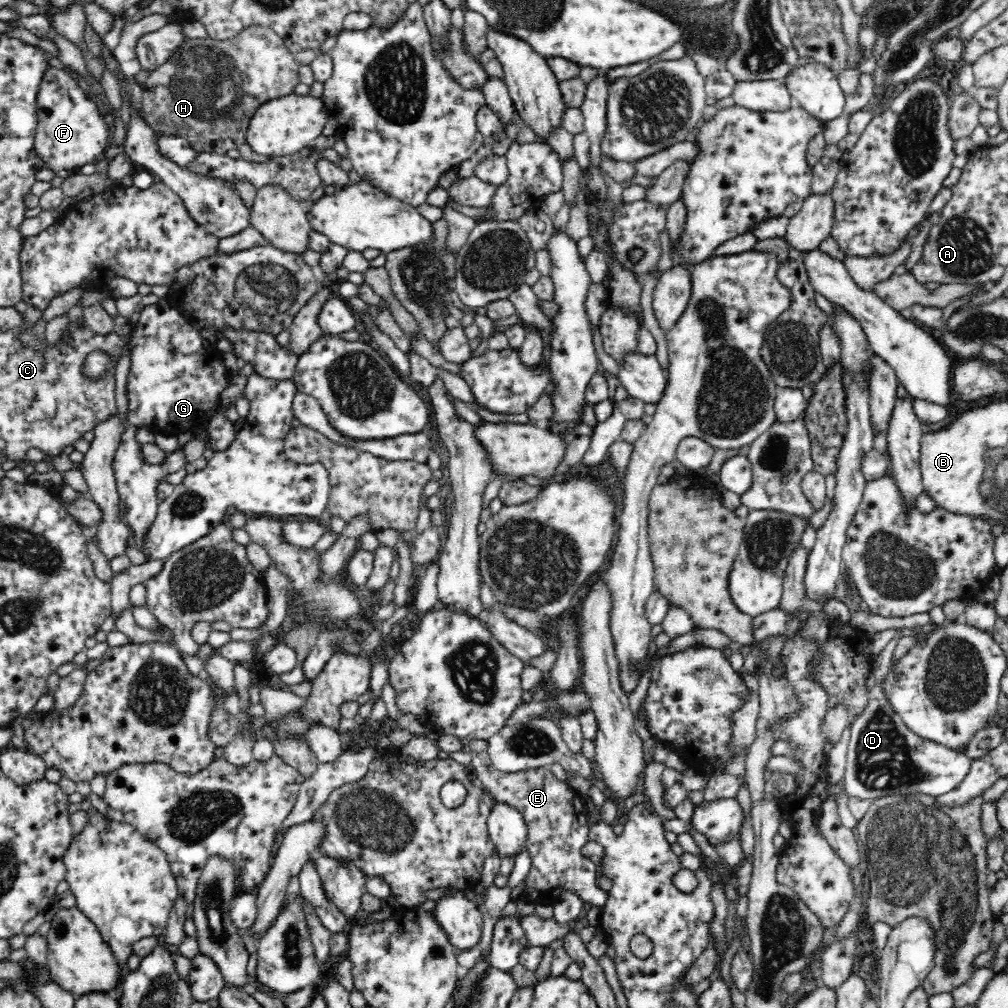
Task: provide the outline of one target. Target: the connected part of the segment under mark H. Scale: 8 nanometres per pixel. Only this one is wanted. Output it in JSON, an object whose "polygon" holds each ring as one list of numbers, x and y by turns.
{"polygon":[[246,26,236,36,221,41,210,37,188,38,170,54,166,63,150,72,150,76,141,84,142,116,158,136,179,136,188,139,198,153,226,155,230,148,238,148,245,143,249,120,262,103,294,92,294,87,299,84,300,66,282,38,267,26]]}

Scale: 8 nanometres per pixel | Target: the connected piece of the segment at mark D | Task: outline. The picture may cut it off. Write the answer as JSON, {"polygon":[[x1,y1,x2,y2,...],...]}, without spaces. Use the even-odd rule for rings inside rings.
{"polygon":[[894,645,885,647,876,657,876,663,872,672,877,678,876,686,869,692,869,701,865,709,857,718,851,728,850,742,847,748,847,761,843,784,846,794,850,797,870,799,873,801,888,795,906,795,923,793,928,796,937,797,956,789,969,773,973,759,968,758,966,753,958,753,954,748,927,741,912,732,906,723,892,709,883,692,882,678,890,669,895,653]]}

